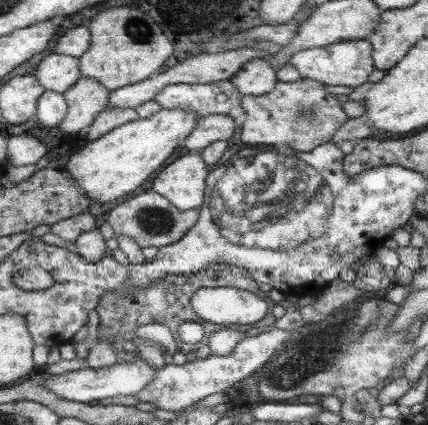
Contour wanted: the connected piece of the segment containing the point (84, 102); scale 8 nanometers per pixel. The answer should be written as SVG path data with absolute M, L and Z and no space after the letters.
M82 78L68 92L64 93L68 102L68 115L58 126L67 134L75 134L91 126L97 116L108 108L111 90L104 88L100 81Z

